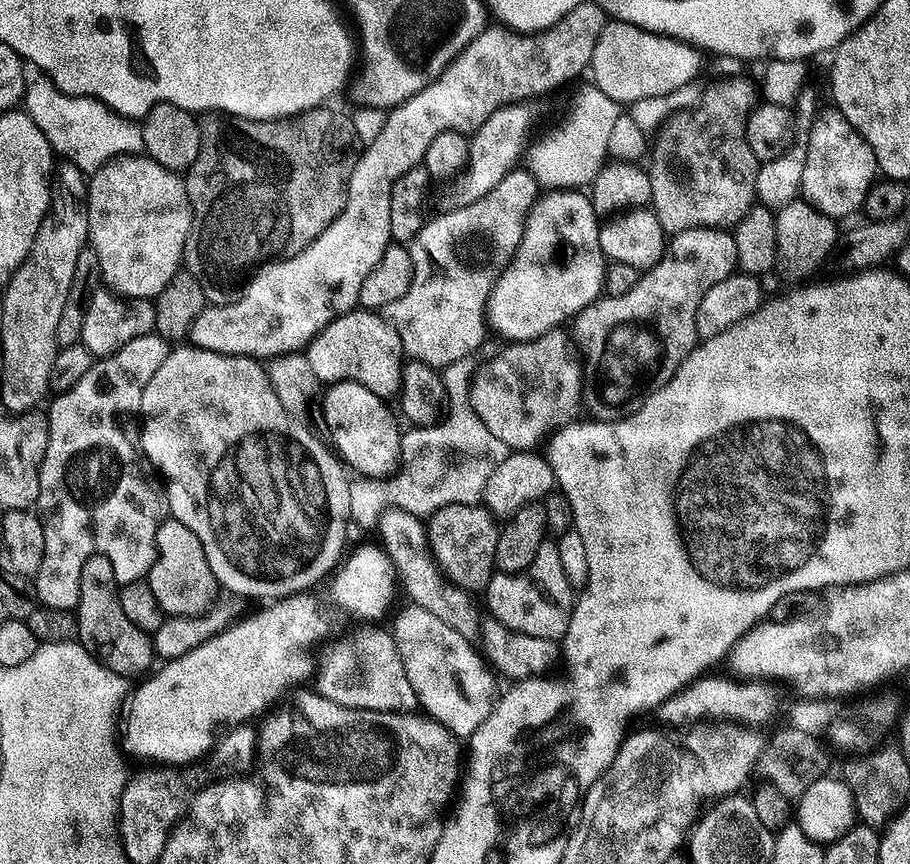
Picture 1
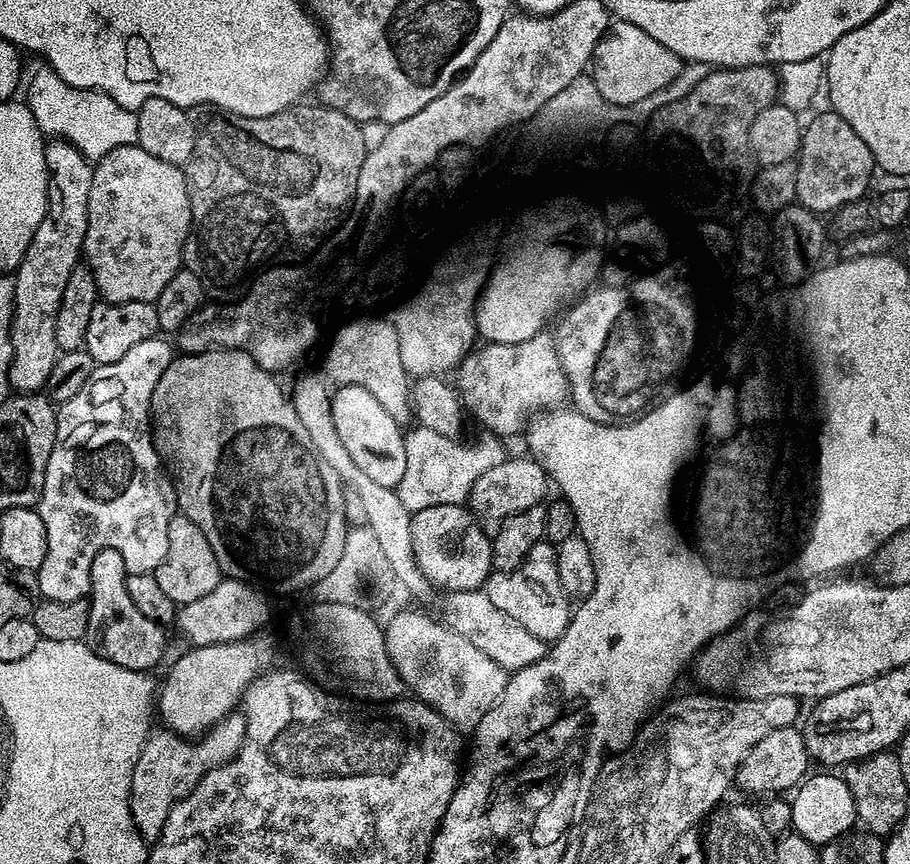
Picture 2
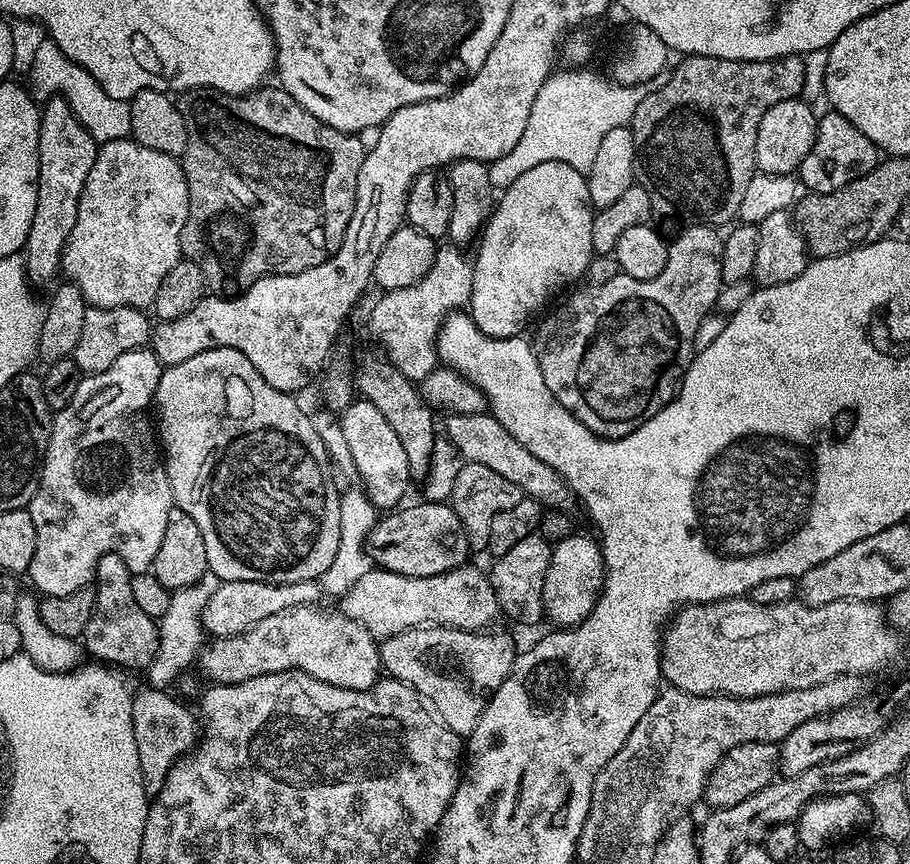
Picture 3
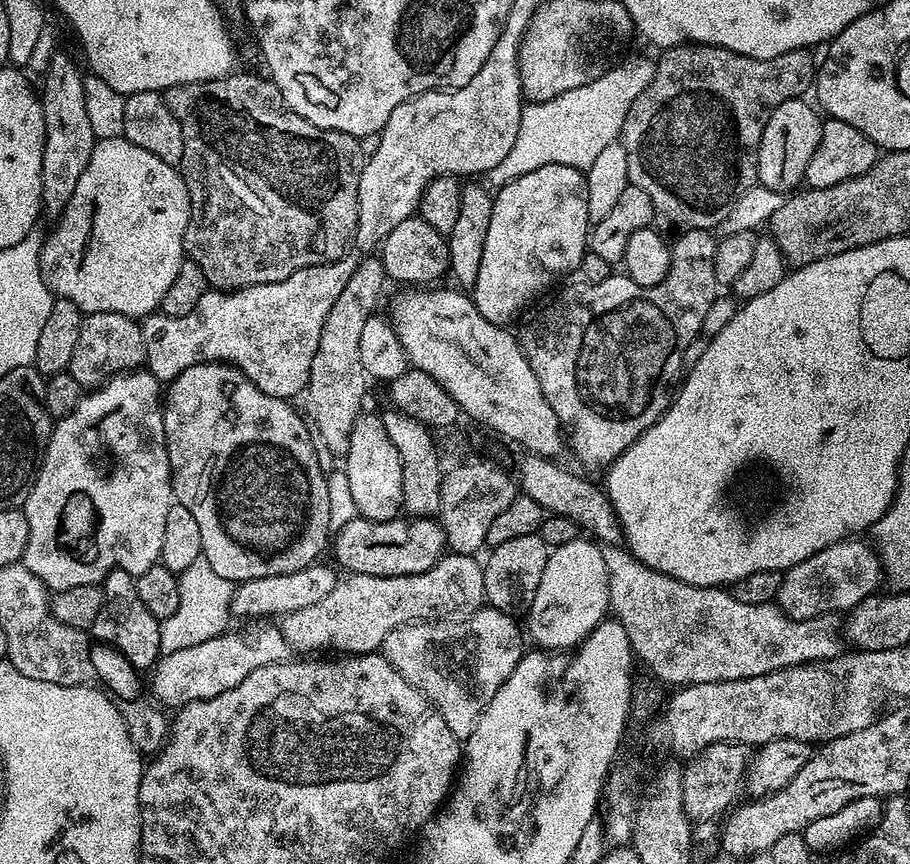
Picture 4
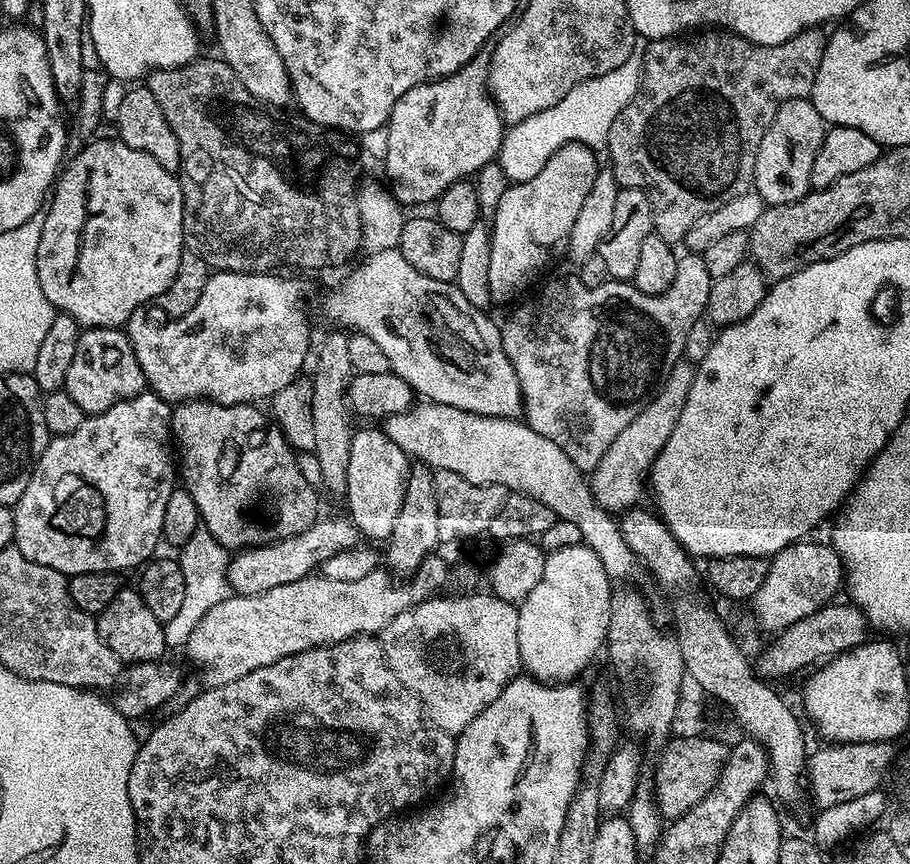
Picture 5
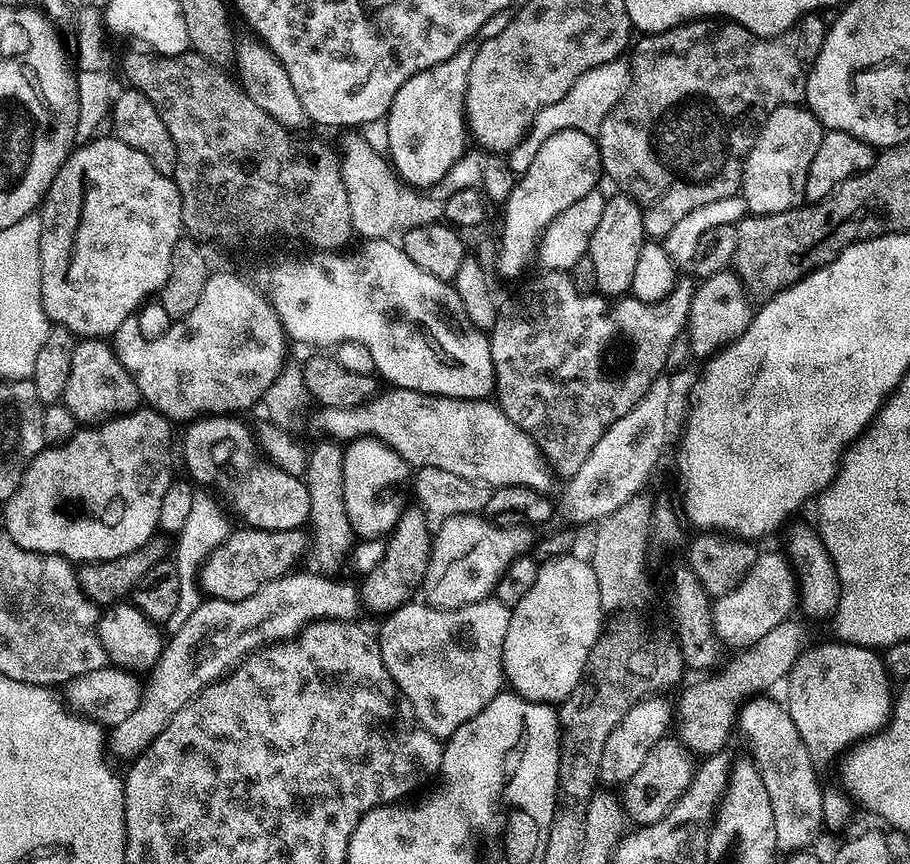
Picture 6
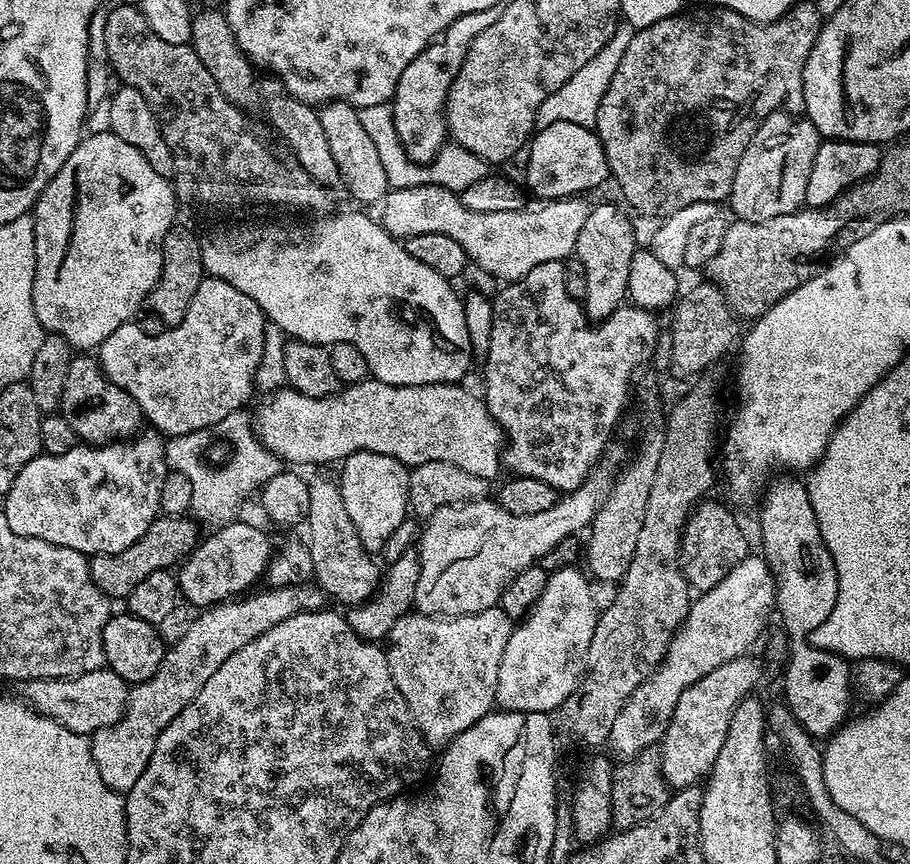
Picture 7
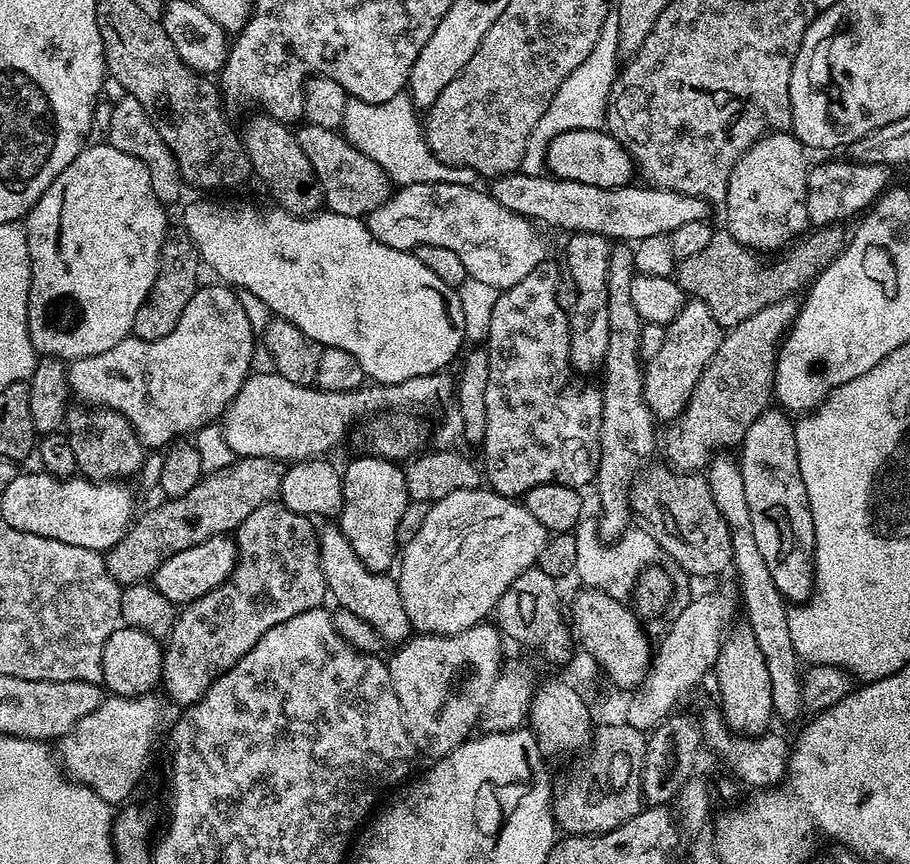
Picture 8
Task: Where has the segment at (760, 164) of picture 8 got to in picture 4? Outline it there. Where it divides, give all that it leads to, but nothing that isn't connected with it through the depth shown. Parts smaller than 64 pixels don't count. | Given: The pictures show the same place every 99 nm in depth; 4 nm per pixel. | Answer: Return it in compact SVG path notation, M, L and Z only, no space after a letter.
M801 98L782 102L782 106L772 111L762 130L762 142L758 146L756 159L756 174L759 183L765 184L775 192L788 194L799 189L806 174L806 166L810 166L810 157L813 156L814 150L818 150L822 116L806 101L807 99Z

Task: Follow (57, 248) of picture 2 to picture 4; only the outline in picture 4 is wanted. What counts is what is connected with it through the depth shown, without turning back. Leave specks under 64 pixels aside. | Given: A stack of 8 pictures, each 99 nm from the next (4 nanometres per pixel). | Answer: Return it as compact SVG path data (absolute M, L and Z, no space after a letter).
M57 54L48 63L47 72L43 73L44 92L39 93L42 114L44 115L44 153L42 154L42 212L45 217L59 218L64 207L70 202L70 194L74 194L74 186L78 186L78 178L82 178L82 170L86 170L86 162L90 162L90 154L94 150L97 138L94 126L90 126L90 117L86 115L86 94L84 93L84 76L80 68L68 56Z

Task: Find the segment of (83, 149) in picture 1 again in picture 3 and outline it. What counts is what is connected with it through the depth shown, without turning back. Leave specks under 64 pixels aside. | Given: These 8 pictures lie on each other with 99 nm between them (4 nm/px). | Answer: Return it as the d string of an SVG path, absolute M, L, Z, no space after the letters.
M45 38L35 52L34 64L26 73L26 80L29 80L27 83L30 85L32 99L37 102L50 100L55 95L63 96L78 122L82 122L82 126L96 140L97 145L131 137L129 101L110 98L104 87L84 67L62 54L60 47L51 38Z

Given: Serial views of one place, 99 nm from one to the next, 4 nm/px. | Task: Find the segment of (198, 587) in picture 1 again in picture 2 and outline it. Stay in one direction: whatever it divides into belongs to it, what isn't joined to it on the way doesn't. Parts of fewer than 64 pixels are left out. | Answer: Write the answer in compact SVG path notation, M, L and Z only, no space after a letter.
M174 514L166 526L166 554L154 575L159 589L177 606L204 598L222 579L220 567L210 550L210 544L206 542L206 536L183 514Z

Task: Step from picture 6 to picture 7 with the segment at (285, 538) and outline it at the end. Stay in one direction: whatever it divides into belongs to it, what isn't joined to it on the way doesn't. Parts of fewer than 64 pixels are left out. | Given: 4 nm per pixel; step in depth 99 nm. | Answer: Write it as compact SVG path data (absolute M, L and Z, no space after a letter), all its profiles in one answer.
M235 522L224 527L217 527L211 534L199 541L179 565L178 579L180 594L188 600L196 610L211 608L215 605L231 601L241 594L247 593L256 579L263 577L268 571L268 563L274 555L274 543L260 528L252 524Z

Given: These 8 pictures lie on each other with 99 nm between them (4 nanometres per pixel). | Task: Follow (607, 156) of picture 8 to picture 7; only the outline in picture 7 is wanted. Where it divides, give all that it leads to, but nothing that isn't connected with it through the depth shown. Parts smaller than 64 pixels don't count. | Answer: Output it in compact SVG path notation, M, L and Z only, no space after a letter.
M553 120L545 123L527 145L527 156L528 169L524 172L525 178L528 179L526 188L531 195L533 192L540 202L576 198L581 194L588 194L584 192L598 187L610 176L608 159L595 131L586 126L578 126L574 122Z

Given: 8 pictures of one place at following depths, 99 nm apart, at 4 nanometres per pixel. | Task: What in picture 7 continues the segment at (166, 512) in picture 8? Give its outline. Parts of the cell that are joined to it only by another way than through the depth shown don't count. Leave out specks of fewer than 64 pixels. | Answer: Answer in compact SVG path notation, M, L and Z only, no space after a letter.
M161 515L148 527L146 534L142 534L142 538L138 538L138 542L134 542L134 546L126 546L126 550L117 552L101 552L93 555L88 562L90 574L97 586L109 598L117 598L116 596L126 598L134 590L134 586L138 586L138 582L142 582L142 578L154 574L154 570L175 569L196 547L198 543L196 529L198 529L196 520L187 515Z

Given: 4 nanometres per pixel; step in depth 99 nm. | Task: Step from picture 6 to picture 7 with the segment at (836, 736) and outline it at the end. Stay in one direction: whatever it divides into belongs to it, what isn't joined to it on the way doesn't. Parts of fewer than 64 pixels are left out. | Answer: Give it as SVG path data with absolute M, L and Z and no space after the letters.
M812 645L807 647L807 651L810 658L798 658L794 652L787 655L783 699L797 722L809 735L820 740L832 735L849 715L852 672L843 657Z

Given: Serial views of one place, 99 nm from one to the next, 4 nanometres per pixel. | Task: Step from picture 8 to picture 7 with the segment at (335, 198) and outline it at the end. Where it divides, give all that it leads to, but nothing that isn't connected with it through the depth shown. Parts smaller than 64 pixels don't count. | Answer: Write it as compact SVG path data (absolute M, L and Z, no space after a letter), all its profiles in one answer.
M279 78L267 79L259 81L260 95L266 108L268 104L268 116L272 119L277 134L284 136L289 150L296 155L295 163L302 170L306 170L306 174L310 174L310 178L318 184L333 186L332 184L341 183L340 167L334 154L330 152L330 142L326 142L326 134L320 125L319 111L313 105L290 96Z

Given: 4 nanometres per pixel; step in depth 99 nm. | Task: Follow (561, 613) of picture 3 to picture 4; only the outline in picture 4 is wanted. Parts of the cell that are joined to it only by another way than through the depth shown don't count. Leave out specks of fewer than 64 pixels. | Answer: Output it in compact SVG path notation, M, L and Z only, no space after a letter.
M578 538L549 551L538 594L534 594L534 602L526 613L526 632L530 640L532 635L537 649L575 649L609 615L606 558L602 558L601 545L588 540Z

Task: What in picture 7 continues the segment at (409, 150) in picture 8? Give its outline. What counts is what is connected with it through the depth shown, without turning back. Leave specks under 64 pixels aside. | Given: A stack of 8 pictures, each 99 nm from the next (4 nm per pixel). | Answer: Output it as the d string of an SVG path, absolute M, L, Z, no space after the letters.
M379 104L369 108L359 109L360 124L370 134L378 149L378 158L382 162L382 168L386 170L386 178L393 189L417 188L423 184L437 184L440 188L448 188L457 194L464 192L466 186L474 186L474 182L482 182L490 174L490 166L478 154L470 154L461 144L455 142L445 143L435 160L427 166L415 164L406 154L404 143L400 141L396 129L396 119L392 116L391 107L388 104Z

